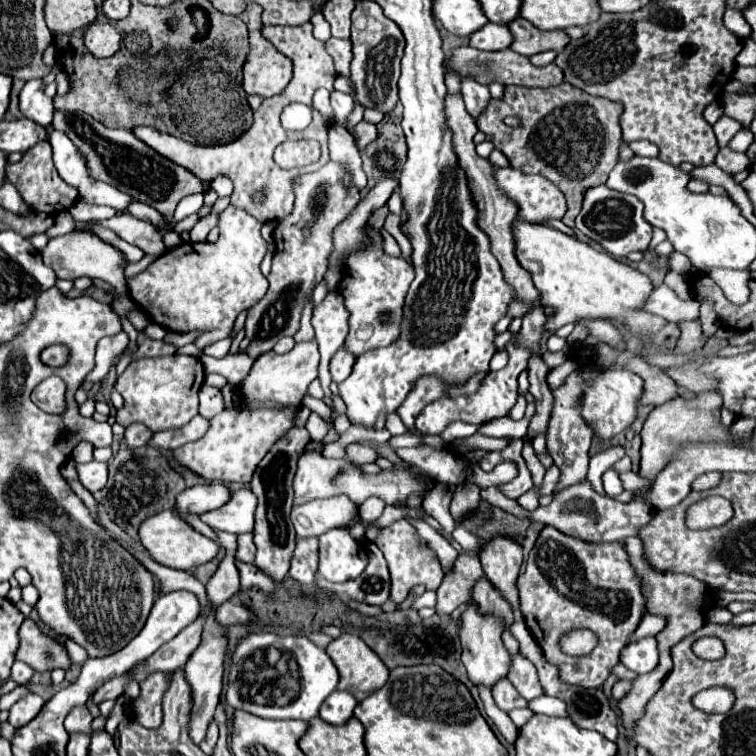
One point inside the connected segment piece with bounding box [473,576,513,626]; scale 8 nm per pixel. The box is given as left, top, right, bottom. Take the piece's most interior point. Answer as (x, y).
(484, 592)

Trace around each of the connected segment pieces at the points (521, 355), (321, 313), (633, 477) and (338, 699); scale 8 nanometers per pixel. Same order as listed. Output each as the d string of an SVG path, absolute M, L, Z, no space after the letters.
M519 332L514 333L512 338L505 345L505 350L509 354L509 362L503 370L497 370L497 372L487 372L487 376L483 378L479 390L475 394L469 394L467 396L455 396L455 398L439 398L431 404L427 404L421 414L417 416L415 420L415 428L421 430L423 434L439 434L441 430L445 430L451 422L455 420L463 420L463 422L473 422L473 424L483 424L487 420L493 420L493 418L501 418L501 416L507 416L509 410L515 406L517 402L517 376L527 370L528 359L531 355L531 351L523 344L517 344L519 340Z
M335 290L329 292L325 296L325 300L317 306L317 310L313 310L313 328L315 328L315 338L319 344L319 354L321 354L321 362L319 362L319 380L325 392L325 404L329 408L333 408L331 404L331 376L329 376L329 366L327 362L331 360L331 354L335 354L335 350L339 346L343 346L347 332L349 332L349 312L345 308L343 296Z
M625 472L625 474L621 474L621 478L623 478L623 488L625 490L635 490L637 492L637 490L647 490L647 486L651 486L647 478L637 476L635 472Z
M335 690L321 706L321 712L319 712L319 718L329 722L329 724L335 724L335 726L341 726L345 724L351 716L353 716L353 708L357 706L357 700L353 698L353 694L347 694L347 692L339 692Z

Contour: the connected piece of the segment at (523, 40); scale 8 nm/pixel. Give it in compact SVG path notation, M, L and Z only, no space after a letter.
M517 18L515 22L509 24L511 32L515 34L515 42L511 44L511 50L523 54L523 56L533 56L545 50L555 50L561 52L569 44L569 36L563 30L553 30L553 32L543 32L535 28L531 22L525 18Z

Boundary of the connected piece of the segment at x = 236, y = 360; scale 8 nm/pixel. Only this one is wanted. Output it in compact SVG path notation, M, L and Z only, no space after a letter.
M245 352L227 354L225 358L213 358L213 356L205 356L203 354L201 362L205 366L205 372L217 372L217 374L225 376L229 380L229 384L233 384L233 386L237 386L245 378L247 370L253 364L253 360L247 358Z

